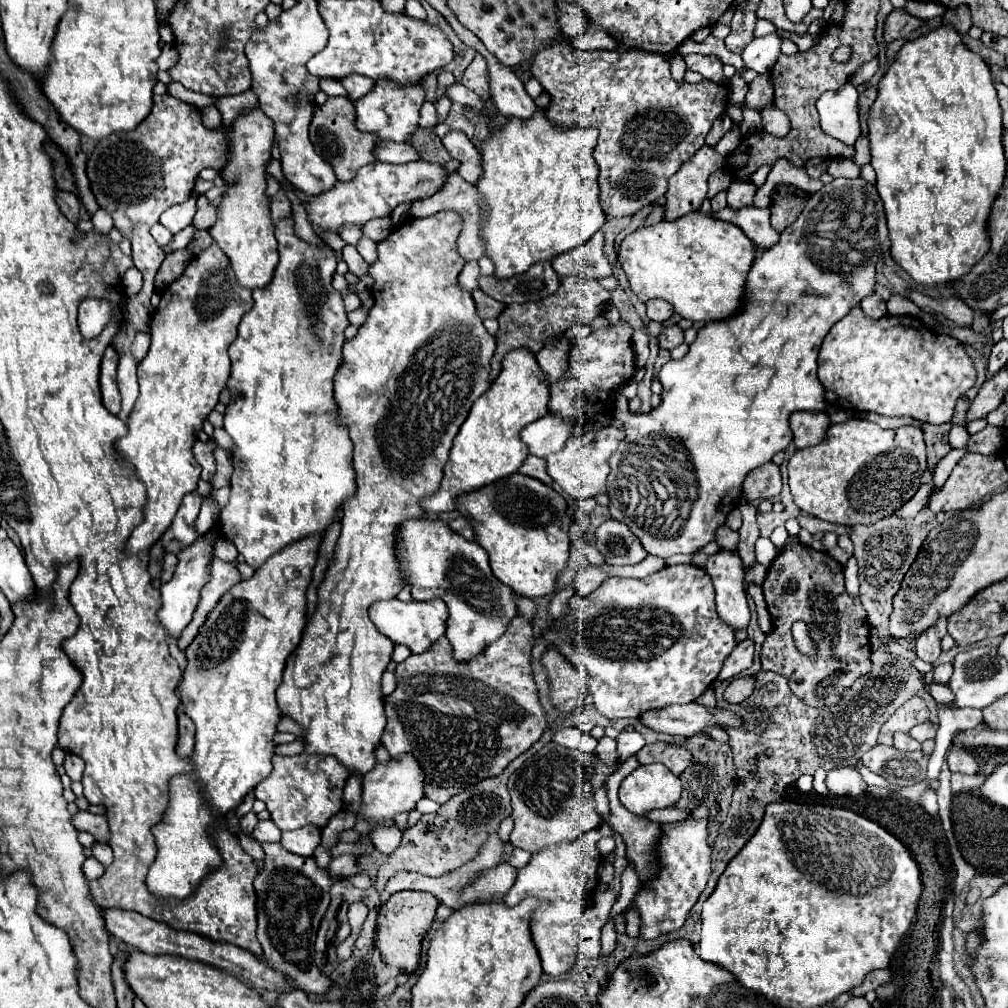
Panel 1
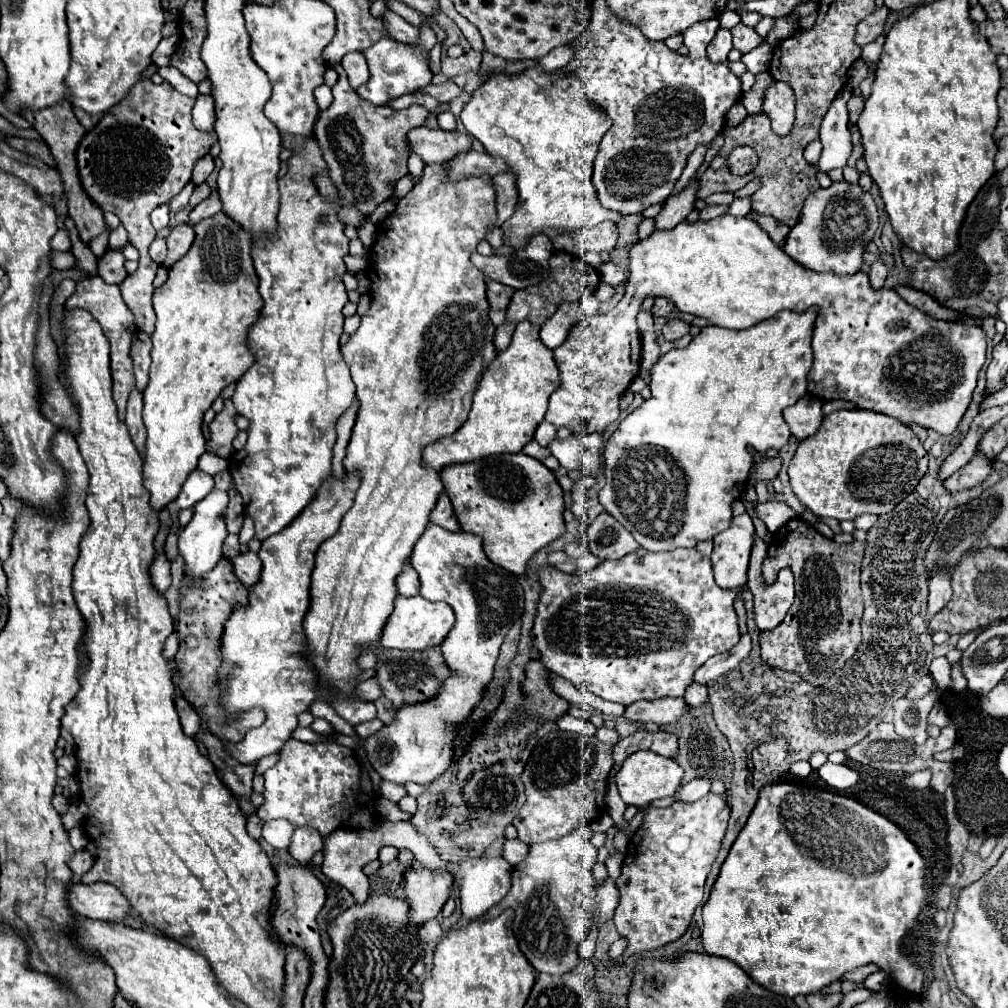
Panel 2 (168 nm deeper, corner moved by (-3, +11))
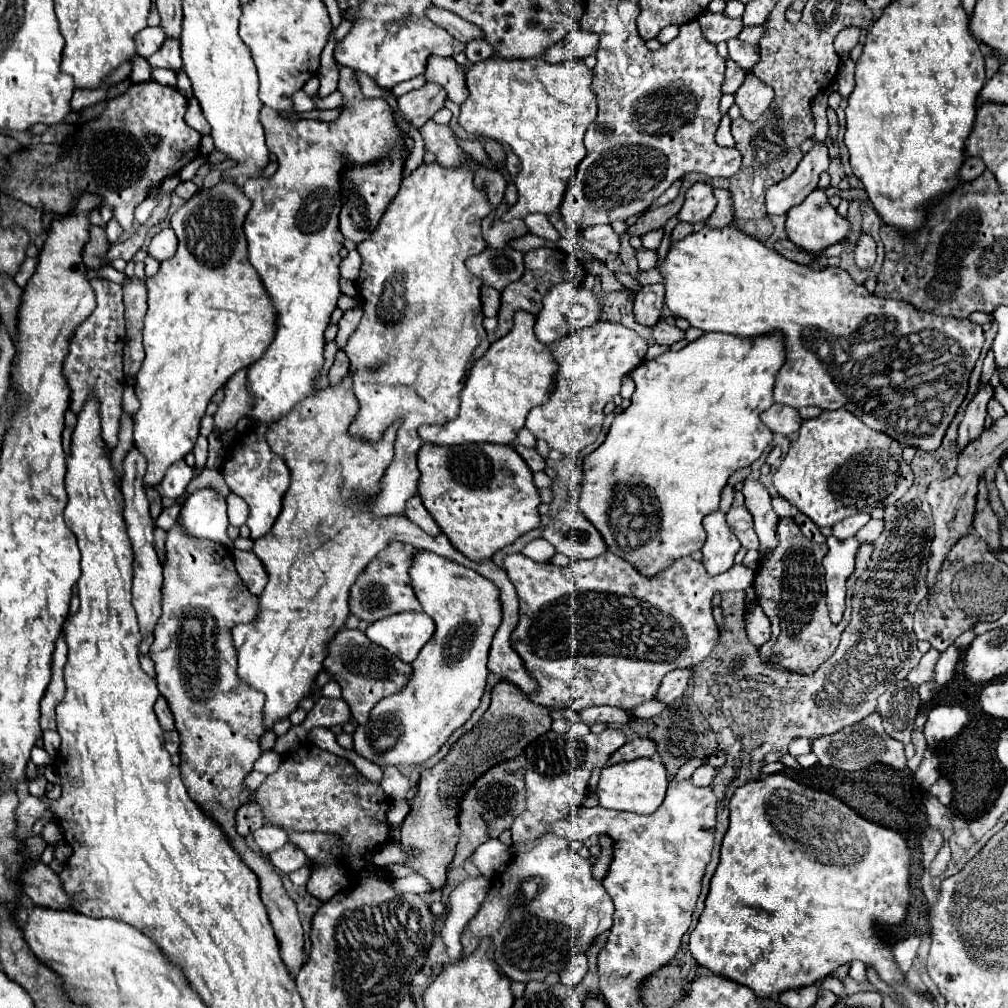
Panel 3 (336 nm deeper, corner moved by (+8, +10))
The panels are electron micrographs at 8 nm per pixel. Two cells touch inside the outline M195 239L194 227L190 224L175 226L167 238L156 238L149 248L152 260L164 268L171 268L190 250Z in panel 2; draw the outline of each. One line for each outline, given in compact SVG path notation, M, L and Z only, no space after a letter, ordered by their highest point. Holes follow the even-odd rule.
M190 224L175 226L167 237L167 255L161 266L171 268L190 250L195 239L194 227Z
M156 238L150 245L149 253L151 253L152 260L161 265L166 259L167 250L167 238Z

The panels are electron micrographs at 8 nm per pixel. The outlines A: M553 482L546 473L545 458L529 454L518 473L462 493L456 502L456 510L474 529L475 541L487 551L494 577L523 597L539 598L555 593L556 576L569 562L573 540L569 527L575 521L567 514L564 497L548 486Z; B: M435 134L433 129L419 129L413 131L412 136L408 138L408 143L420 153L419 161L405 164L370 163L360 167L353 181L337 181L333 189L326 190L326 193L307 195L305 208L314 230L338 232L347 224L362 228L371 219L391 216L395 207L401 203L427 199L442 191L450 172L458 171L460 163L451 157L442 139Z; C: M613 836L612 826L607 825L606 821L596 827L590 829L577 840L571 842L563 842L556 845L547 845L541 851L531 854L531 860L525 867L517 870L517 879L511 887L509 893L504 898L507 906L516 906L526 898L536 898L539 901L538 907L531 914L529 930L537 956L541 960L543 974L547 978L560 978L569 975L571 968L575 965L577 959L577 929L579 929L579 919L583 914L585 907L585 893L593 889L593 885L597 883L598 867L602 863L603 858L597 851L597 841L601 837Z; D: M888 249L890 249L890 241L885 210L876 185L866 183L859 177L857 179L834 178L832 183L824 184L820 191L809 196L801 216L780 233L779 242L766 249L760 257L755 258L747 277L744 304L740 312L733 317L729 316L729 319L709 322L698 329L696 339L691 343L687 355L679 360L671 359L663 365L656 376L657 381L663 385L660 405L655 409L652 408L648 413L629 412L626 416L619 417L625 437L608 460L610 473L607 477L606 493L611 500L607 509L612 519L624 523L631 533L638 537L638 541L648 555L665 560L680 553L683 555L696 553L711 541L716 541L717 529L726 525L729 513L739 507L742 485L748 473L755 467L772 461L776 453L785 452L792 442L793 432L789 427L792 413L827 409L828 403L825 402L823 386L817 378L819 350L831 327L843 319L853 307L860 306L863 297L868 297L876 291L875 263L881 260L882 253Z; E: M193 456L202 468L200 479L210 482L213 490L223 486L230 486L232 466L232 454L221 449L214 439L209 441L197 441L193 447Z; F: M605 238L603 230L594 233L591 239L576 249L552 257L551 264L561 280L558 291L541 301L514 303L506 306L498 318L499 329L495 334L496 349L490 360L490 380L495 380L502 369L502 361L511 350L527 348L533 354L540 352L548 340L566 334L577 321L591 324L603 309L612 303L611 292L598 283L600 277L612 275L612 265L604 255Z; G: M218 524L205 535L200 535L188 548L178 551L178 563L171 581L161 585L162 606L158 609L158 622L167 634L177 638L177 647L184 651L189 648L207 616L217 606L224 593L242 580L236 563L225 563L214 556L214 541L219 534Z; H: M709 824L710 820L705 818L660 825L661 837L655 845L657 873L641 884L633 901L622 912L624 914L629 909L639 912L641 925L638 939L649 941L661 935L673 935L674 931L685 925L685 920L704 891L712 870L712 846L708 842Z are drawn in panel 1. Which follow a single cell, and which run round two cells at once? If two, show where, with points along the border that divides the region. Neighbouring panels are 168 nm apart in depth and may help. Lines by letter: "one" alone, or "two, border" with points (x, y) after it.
A: two, border (518, 473), (521, 472), (533, 476), (547, 486)
B: two, border (421, 160), (437, 162), (449, 172)
C: one
D: one
E: two, border (217, 445), (213, 452), (215, 471), (210, 482)
F: two, border (561, 279), (566, 275), (575, 275), (581, 279), (597, 279)
G: two, border (215, 557), (210, 562), (209, 578), (201, 587), (199, 600), (191, 620), (178, 638)
H: one

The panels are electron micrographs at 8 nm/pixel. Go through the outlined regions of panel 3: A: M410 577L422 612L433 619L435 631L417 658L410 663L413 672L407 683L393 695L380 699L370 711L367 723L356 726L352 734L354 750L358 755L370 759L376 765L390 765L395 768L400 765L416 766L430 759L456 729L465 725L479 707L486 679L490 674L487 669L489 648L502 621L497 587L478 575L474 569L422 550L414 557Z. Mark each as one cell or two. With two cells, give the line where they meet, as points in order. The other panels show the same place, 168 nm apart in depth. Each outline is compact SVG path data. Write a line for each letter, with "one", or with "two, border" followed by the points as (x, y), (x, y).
A: one

